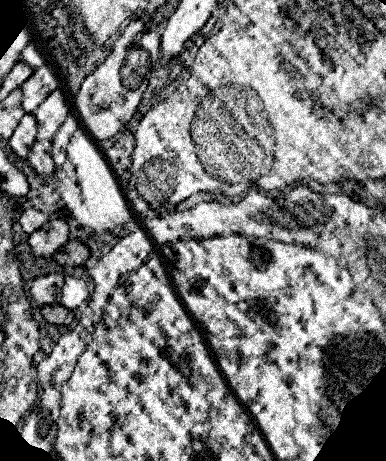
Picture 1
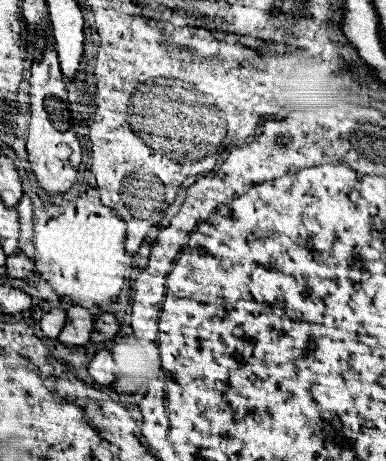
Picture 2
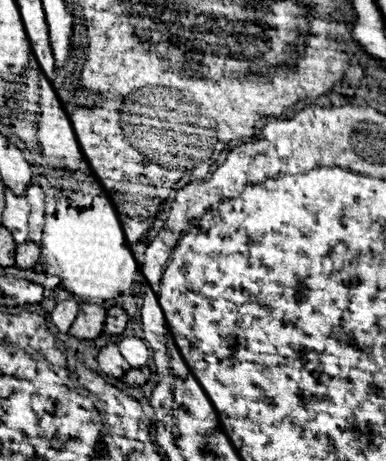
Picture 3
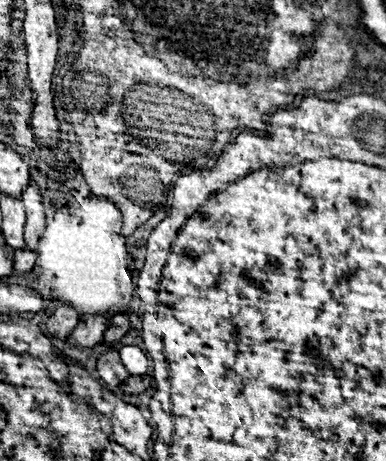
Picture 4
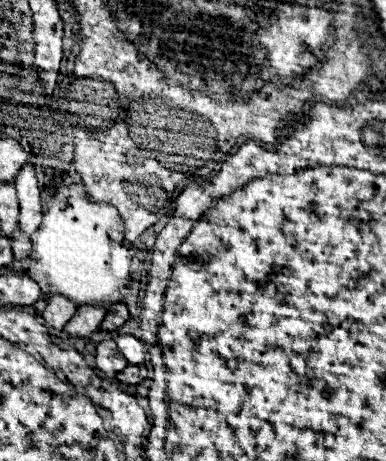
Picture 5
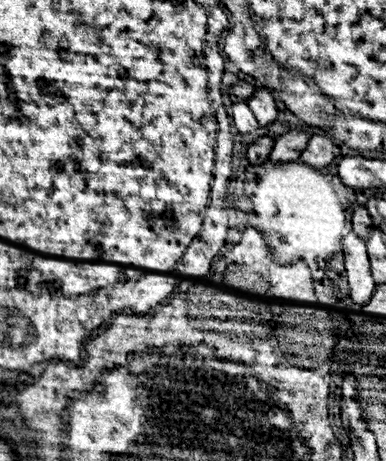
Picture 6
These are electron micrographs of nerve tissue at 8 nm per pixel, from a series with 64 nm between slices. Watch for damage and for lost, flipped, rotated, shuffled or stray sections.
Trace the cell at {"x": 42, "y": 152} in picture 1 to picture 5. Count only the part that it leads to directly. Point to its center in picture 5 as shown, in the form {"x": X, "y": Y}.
{"x": 22, "y": 246}

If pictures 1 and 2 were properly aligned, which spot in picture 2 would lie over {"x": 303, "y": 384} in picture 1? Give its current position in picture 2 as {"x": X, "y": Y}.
{"x": 376, "y": 284}

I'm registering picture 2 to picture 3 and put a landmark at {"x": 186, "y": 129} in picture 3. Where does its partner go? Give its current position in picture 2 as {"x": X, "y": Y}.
{"x": 193, "y": 125}

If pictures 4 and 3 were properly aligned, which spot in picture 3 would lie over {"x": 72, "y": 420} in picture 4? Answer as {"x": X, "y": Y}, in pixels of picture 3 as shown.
{"x": 75, "y": 409}

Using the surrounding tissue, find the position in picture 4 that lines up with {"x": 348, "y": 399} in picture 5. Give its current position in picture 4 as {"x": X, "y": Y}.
{"x": 343, "y": 392}

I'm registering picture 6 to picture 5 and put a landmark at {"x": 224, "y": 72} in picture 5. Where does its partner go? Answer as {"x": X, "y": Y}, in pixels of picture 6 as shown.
{"x": 176, "y": 382}

